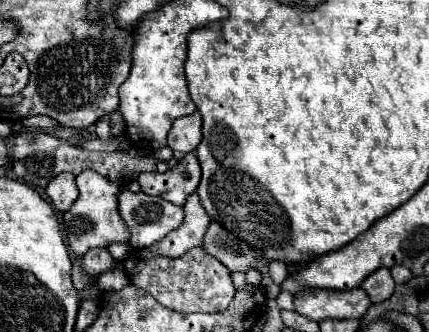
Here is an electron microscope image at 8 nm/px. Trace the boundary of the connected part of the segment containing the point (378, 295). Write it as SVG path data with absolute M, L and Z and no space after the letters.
M376 269L370 277L366 277L366 281L362 281L360 287L368 293L372 303L382 303L392 295L394 281L388 269Z

